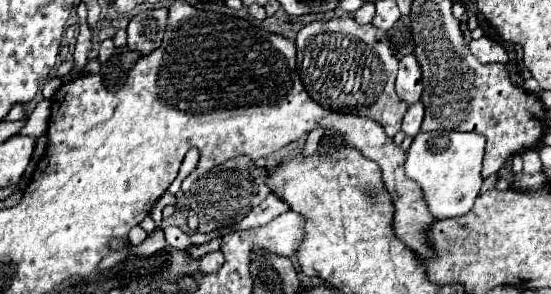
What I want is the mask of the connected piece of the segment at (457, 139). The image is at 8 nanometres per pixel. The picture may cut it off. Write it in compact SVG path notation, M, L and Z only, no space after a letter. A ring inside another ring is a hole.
M421 132L405 160L405 176L423 190L425 204L435 218L461 218L471 208L481 190L481 160L485 140L473 132Z

